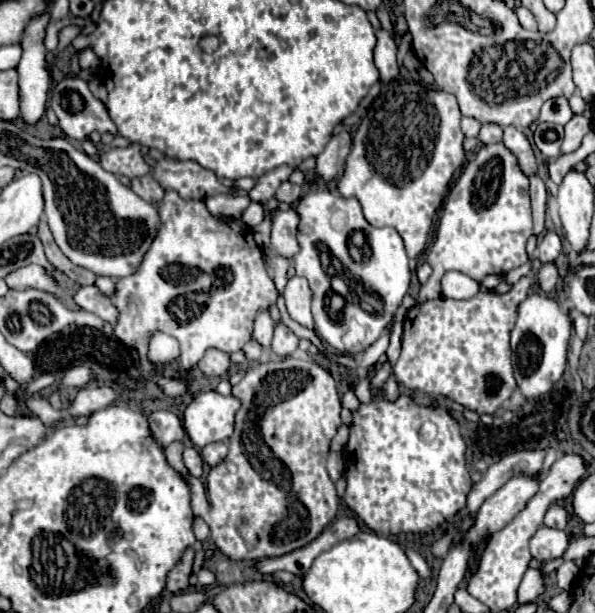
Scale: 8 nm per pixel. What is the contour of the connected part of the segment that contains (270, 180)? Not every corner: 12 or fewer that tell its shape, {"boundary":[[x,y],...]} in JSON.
{"boundary":[[277,167],[257,179],[253,201],[267,201],[287,181],[293,167]]}

